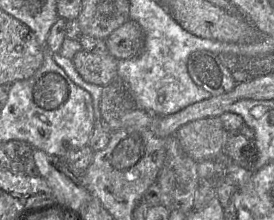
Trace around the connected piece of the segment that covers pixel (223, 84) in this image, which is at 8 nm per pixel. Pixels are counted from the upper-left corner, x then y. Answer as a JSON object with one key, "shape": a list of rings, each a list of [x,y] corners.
{"shape":[[[210,51],[192,52],[188,57],[186,67],[193,82],[212,96],[228,93],[237,84],[232,73],[220,61],[218,55]]]}

